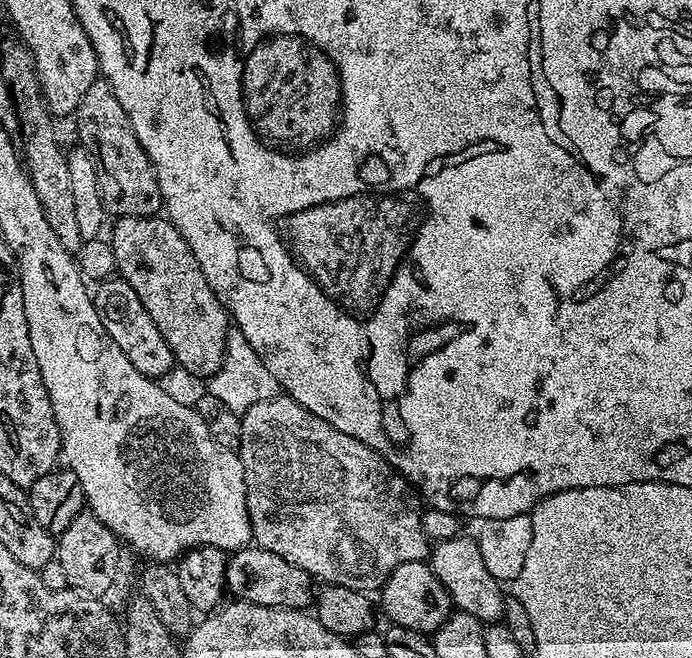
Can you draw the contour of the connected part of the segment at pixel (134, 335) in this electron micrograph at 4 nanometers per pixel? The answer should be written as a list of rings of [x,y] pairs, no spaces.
[[[119,278],[99,281],[94,288],[94,303],[106,334],[110,334],[114,346],[118,346],[118,350],[130,358],[130,366],[134,366],[138,374],[161,378],[174,368],[170,346],[166,346],[162,334],[158,334],[158,326],[154,326],[154,318],[146,314],[146,306],[142,306],[138,294],[134,294],[134,286]]]

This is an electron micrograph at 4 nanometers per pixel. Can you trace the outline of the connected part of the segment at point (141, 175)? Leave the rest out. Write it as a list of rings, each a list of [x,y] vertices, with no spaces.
[[[98,78],[86,90],[82,102],[78,102],[74,113],[76,132],[80,135],[79,147],[87,150],[98,174],[98,190],[102,194],[102,206],[109,217],[121,216],[151,216],[155,217],[161,211],[160,187],[154,166],[142,150],[142,142],[138,142],[138,134],[134,134],[134,126],[130,126],[130,118],[126,118],[126,110],[122,110],[118,98],[114,98],[114,90],[102,78]]]

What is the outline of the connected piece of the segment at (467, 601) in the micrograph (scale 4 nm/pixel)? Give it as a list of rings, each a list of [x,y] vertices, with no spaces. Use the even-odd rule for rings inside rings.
[[[459,534],[449,540],[435,541],[430,548],[430,563],[432,572],[440,579],[459,611],[478,618],[485,626],[503,621],[505,589],[486,570],[482,552],[471,535],[468,537],[466,534]]]

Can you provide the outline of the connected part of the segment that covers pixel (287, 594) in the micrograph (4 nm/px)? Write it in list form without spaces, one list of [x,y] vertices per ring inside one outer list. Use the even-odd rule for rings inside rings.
[[[255,546],[241,548],[229,555],[224,583],[227,591],[231,593],[231,595],[232,592],[236,595],[233,597],[235,597],[237,601],[245,604],[257,604],[258,606],[266,606],[267,608],[304,610],[307,609],[314,600],[314,581],[311,576],[306,574],[306,570],[298,570],[298,566],[286,562],[286,558],[278,558],[278,554],[270,554],[270,550]]]

